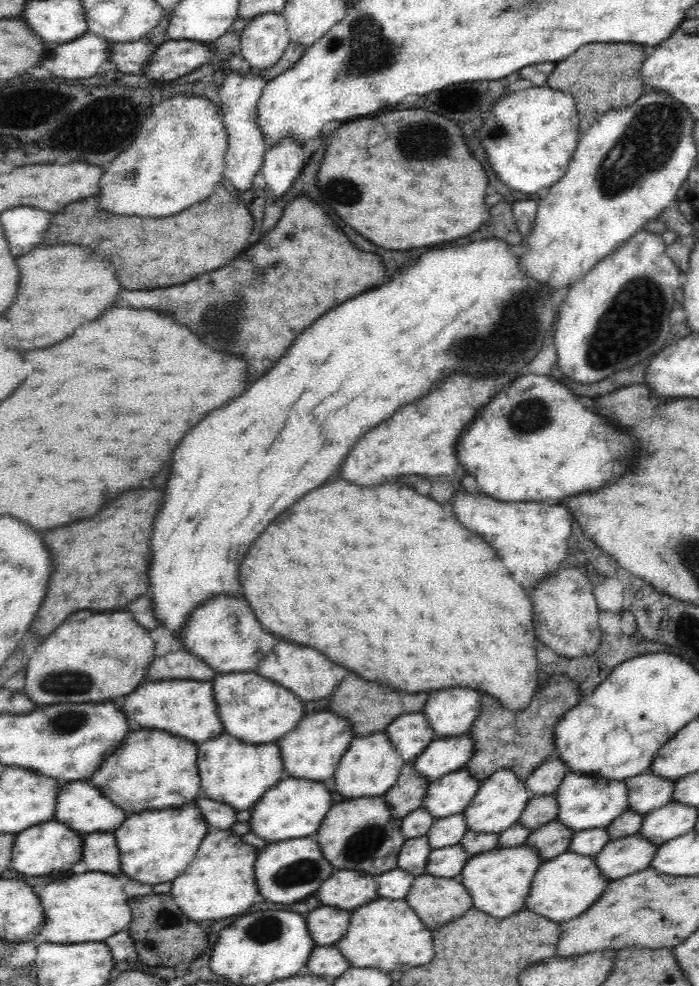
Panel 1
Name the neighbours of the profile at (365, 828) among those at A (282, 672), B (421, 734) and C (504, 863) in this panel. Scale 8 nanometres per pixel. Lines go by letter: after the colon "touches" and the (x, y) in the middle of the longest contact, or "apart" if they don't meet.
A: apart
B: apart
C: apart

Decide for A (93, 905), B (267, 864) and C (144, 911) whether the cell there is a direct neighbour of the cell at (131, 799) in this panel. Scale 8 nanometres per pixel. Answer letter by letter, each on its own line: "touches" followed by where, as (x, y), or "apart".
A: apart
B: apart
C: apart

